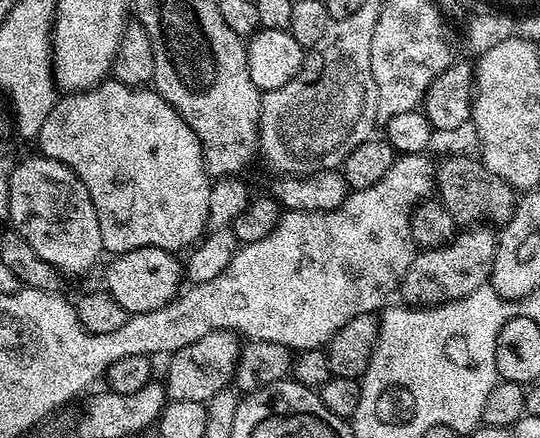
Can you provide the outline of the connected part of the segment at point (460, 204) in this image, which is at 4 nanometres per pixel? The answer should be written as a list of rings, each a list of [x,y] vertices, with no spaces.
[[[452,154],[438,162],[434,190],[439,202],[458,224],[503,224],[510,220],[510,216],[514,216],[518,201],[517,191],[512,189],[507,180],[494,176],[494,172],[490,172],[490,168],[486,168],[479,157],[467,158],[464,154]]]

